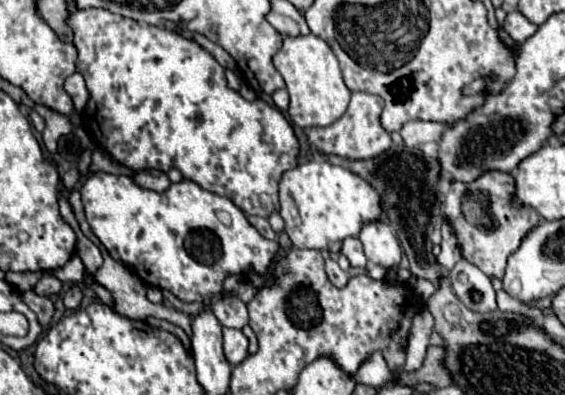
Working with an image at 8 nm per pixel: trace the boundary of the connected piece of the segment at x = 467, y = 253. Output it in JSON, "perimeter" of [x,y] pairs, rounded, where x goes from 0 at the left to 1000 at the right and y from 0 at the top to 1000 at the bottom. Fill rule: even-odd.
{"perimeter":[[[860,433],[835,463],[800,458],[800,478],[789,494],[789,549],[800,570],[818,646],[864,701],[888,706],[899,651],[924,620],[927,600],[952,575],[959,549],[945,529],[910,529],[903,494],[910,484],[910,448],[888,433]]]}

